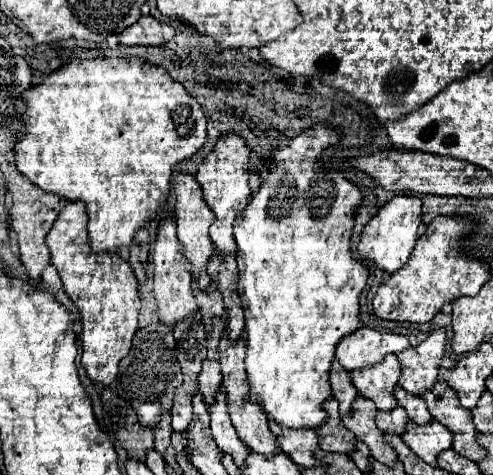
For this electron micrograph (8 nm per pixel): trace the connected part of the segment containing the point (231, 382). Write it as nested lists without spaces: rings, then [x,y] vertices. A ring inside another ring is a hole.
[[[223,336],[221,344],[219,344],[219,364],[221,364],[221,370],[223,370],[223,390],[227,394],[227,406],[229,406],[229,416],[231,416],[231,422],[241,438],[241,442],[245,446],[249,446],[251,450],[263,454],[263,456],[275,456],[275,452],[279,452],[279,446],[277,446],[277,440],[275,440],[275,434],[269,430],[269,420],[267,420],[267,414],[249,400],[249,384],[247,384],[247,372],[245,372],[245,342],[239,340],[239,342],[231,342]]]

